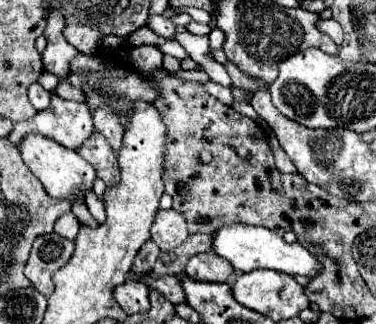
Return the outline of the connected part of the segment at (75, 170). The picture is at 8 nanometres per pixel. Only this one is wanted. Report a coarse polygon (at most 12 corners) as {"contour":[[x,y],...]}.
{"contour":[[37,132],[21,156],[49,196],[93,188],[93,166],[79,152]]}

